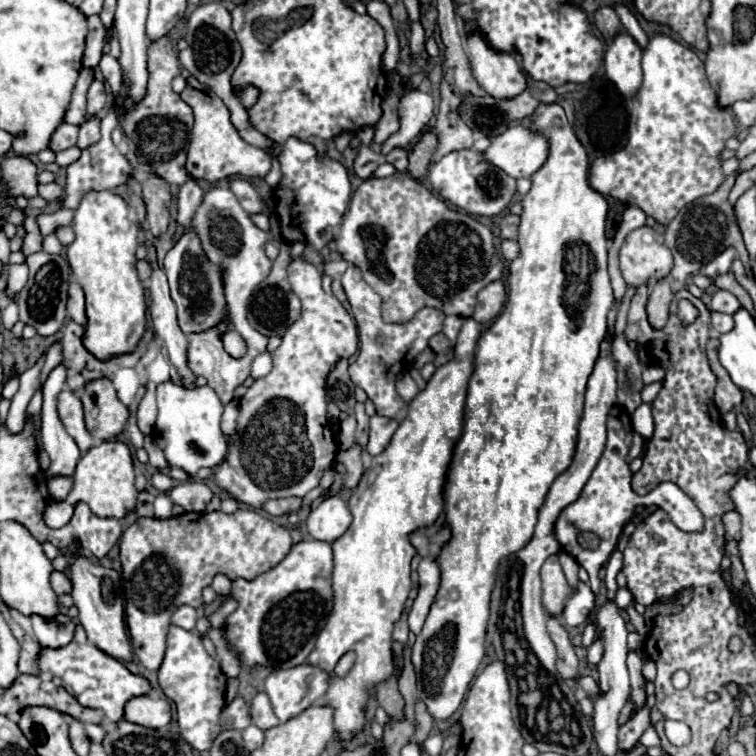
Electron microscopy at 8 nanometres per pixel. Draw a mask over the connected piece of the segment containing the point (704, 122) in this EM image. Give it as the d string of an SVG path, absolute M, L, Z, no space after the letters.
M656 34L648 40L642 56L642 86L640 92L631 99L628 106L628 144L612 156L600 156L590 166L590 186L626 204L640 206L648 216L656 218L658 224L666 226L686 204L700 196L712 194L722 182L724 174L720 170L718 154L724 150L724 142L736 134L736 122L730 108L720 108L716 102L716 92L710 88L704 62L694 50L678 44L670 36Z

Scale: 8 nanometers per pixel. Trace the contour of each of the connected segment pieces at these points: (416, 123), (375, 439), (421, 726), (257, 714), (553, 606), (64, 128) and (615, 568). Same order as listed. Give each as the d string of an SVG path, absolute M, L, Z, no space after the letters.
M420 90L408 92L406 96L400 98L398 106L398 116L400 116L400 130L388 142L382 146L382 154L392 152L396 146L408 144L412 138L416 138L432 120L434 112L434 102L430 94L424 94Z
M378 414L372 416L370 418L370 440L368 440L366 452L372 454L372 456L380 454L388 446L388 442L390 442L392 434L396 432L396 428L398 428L398 422L392 420L392 418L378 416Z
M416 702L416 716L414 718L416 718L416 742L422 744L432 730L434 718L428 714L424 702Z
M258 692L250 704L250 716L252 716L252 722L260 728L260 730L268 730L268 728L274 728L280 724L280 720L276 718L274 710L272 710L272 704L270 704L270 698L266 696L266 692Z
M550 556L544 562L540 578L542 578L542 606L546 608L548 614L560 616L560 610L564 608L566 598L572 594L572 588L566 582L558 556Z
M60 124L56 128L56 132L52 134L52 140L50 140L50 148L54 152L60 152L60 150L66 150L70 146L76 146L78 139L79 127L70 124Z
M614 550L612 556L610 556L610 560L608 560L608 564L606 564L606 578L604 578L606 590L608 590L608 594L612 594L612 598L614 598L616 590L618 590L618 586L616 586L616 574L620 572L620 568L622 568L622 552Z

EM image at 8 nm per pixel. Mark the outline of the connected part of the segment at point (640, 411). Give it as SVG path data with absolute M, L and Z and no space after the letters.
M640 404L634 410L632 424L634 424L634 430L644 438L644 442L650 442L650 438L654 434L654 422L652 422L652 414L650 414L650 404Z

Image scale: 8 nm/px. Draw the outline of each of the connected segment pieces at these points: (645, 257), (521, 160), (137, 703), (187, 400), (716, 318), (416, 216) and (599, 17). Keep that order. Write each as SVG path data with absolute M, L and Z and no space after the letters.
M642 226L630 232L620 248L620 272L626 284L652 284L672 270L672 252L662 244L660 234Z
M510 126L504 134L492 138L482 156L486 164L500 168L514 180L530 178L546 162L548 144L524 126Z
M160 688L160 698L152 700L150 696L132 698L126 706L126 720L146 726L146 728L164 728L172 720L170 703Z
M174 382L158 384L158 418L152 432L154 442L162 448L170 466L178 466L188 474L196 474L200 468L214 468L226 458L228 438L220 430L222 402L210 386L186 388Z
M712 312L712 320L710 320L710 326L722 334L722 332L728 332L728 330L732 330L734 322L732 322L732 316L730 316L730 314Z
M402 174L368 178L358 186L336 236L336 248L346 262L362 270L364 280L382 296L386 322L406 322L424 306L468 318L474 312L478 290L504 272L490 228L452 210Z
M602 6L594 12L594 24L604 34L604 38L612 38L612 34L620 30L620 20L616 18L616 12L610 6Z

